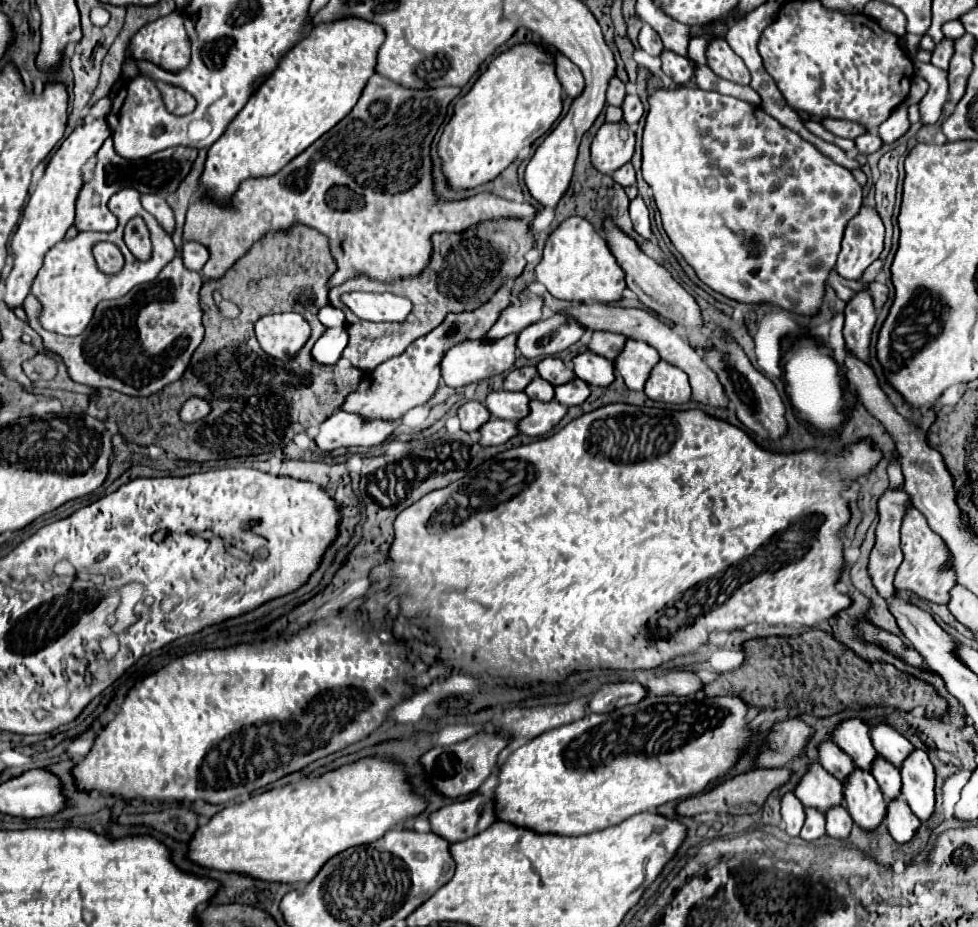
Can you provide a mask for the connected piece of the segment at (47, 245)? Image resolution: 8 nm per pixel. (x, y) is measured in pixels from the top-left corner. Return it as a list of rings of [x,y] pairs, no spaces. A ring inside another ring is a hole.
[[[95,119],[91,123],[79,125],[59,147],[59,151],[51,157],[45,175],[41,177],[41,181],[37,183],[37,189],[33,193],[33,197],[29,199],[23,219],[19,223],[19,229],[15,231],[13,239],[11,239],[11,249],[15,253],[15,267],[11,271],[11,275],[7,277],[7,293],[5,293],[5,303],[13,309],[17,305],[21,305],[25,301],[25,297],[29,295],[31,283],[39,271],[39,267],[43,265],[43,257],[45,253],[59,241],[65,239],[67,229],[75,223],[75,203],[79,197],[79,191],[85,183],[83,179],[83,165],[87,163],[89,157],[93,157],[103,141],[109,137],[109,127],[105,119]]]

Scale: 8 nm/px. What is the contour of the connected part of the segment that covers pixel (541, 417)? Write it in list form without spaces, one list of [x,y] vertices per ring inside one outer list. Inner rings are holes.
[[[531,401],[529,415],[517,423],[519,433],[529,435],[529,437],[547,435],[563,419],[565,413],[567,413],[567,407],[557,401],[549,401],[549,403]]]

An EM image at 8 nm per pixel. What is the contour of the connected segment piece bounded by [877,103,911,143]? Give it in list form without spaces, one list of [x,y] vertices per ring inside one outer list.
[[[901,103],[899,107],[895,107],[893,115],[885,123],[879,125],[877,133],[883,139],[883,143],[893,143],[893,141],[897,141],[901,135],[905,135],[909,131],[911,123],[909,123],[909,117],[907,117],[907,109],[909,109],[909,105]]]

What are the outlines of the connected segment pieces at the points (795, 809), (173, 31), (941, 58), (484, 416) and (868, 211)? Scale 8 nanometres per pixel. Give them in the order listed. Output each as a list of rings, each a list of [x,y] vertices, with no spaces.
[[[787,793],[781,799],[781,815],[783,815],[783,821],[785,821],[785,831],[791,837],[799,837],[803,823],[805,823],[805,809],[793,793]]]
[[[173,11],[141,27],[131,39],[129,53],[133,59],[147,59],[167,71],[179,71],[189,63],[189,35],[183,27],[181,13]]]
[[[943,37],[943,39],[937,43],[935,51],[933,51],[931,63],[937,65],[937,67],[941,67],[941,69],[947,69],[947,67],[949,67],[949,61],[951,61],[951,55],[953,55],[953,51],[955,51],[953,45],[955,45],[953,39]]]
[[[467,401],[459,407],[457,411],[459,419],[461,419],[461,429],[463,431],[477,431],[489,417],[491,413],[485,409],[485,405],[477,403],[477,401]]]
[[[863,205],[855,219],[851,219],[845,227],[839,259],[835,265],[837,273],[845,279],[861,279],[863,271],[883,251],[883,237],[885,227],[877,209]]]

